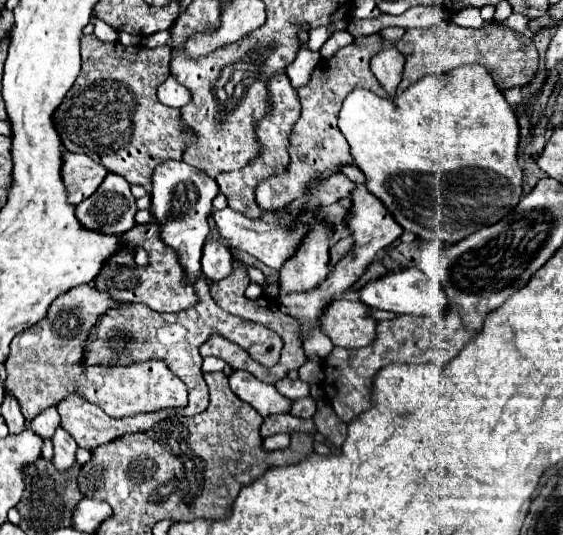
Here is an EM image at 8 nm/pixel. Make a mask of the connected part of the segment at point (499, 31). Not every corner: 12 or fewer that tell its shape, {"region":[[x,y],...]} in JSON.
{"region":[[498,23],[406,29],[402,93],[426,75],[484,65],[500,89],[538,71],[532,39]]}

